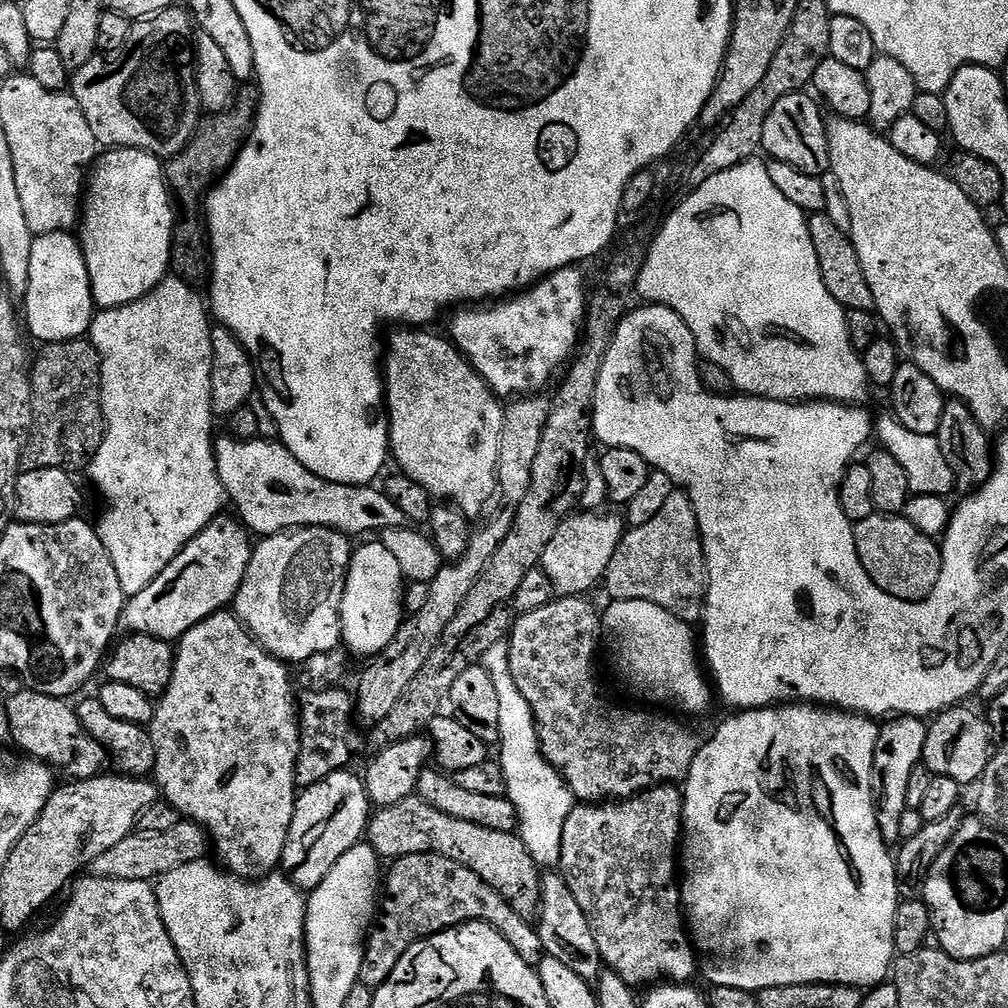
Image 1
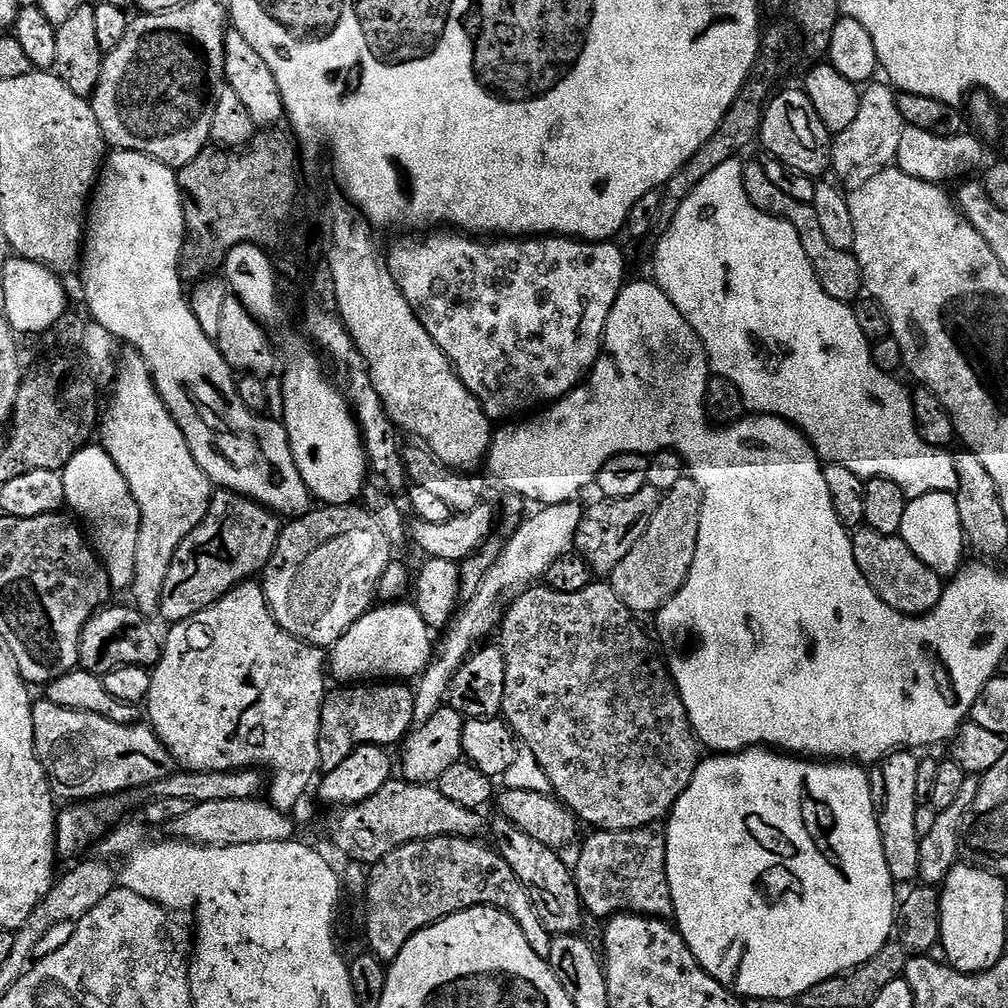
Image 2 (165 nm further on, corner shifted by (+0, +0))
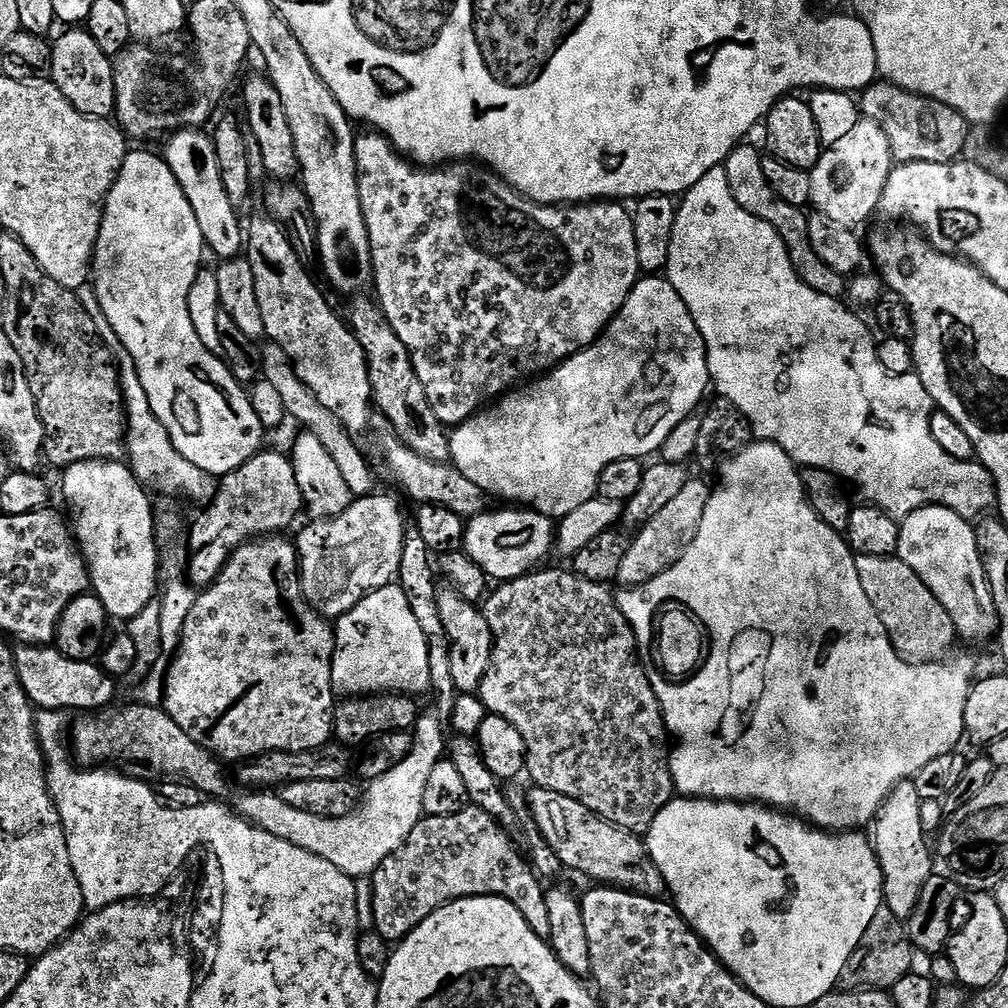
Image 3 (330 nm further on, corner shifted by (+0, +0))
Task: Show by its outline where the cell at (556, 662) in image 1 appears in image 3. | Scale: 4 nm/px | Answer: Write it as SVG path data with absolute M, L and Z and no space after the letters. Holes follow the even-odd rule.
M547 568L533 570L527 576L520 576L517 580L501 583L497 587L500 589L496 593L493 591L483 601L482 611L492 631L492 658L478 697L491 715L506 718L521 734L528 751L526 772L527 775L532 775L531 783L535 787L553 790L558 794L566 794L566 798L574 798L575 801L586 806L587 810L593 811L594 814L616 827L625 828L626 831L637 834L647 833L654 818L658 818L658 814L663 808L674 799L674 785L672 771L668 765L670 737L668 727L664 725L664 711L660 708L644 661L641 660L636 636L628 624L625 609L621 605L620 608L616 605L615 598L608 593L609 589L605 585L590 582L586 578L577 576L571 570L559 572L556 568Z

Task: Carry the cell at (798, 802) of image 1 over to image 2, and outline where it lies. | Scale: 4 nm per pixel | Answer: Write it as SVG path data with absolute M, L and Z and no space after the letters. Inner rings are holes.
M767 746L747 748L741 752L712 754L707 758L701 759L699 766L694 770L694 778L690 778L690 786L686 786L686 790L680 795L675 806L673 806L666 820L668 828L666 827L664 845L666 846L666 878L670 886L672 916L674 917L675 927L682 934L682 938L686 942L690 954L694 954L694 958L700 963L702 970L706 970L706 974L710 974L718 983L729 988L731 992L735 992L737 996L753 1000L757 1000L758 998L766 998L767 1000L796 1000L803 997L804 992L810 990L810 986L818 986L818 982L826 982L826 978L844 976L853 970L860 969L864 964L877 959L883 953L880 951L887 946L888 940L890 944L890 941L893 939L896 927L896 909L898 907L898 895L896 896L898 884L897 881L892 879L890 866L886 866L886 850L882 850L882 834L878 830L878 818L874 810L872 781L869 773L866 774L864 772L867 771L855 762L817 762L812 758L797 758L791 754L785 754Z

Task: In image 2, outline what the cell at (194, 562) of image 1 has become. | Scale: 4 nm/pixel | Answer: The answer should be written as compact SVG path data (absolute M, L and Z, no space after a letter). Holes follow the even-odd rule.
M217 491L212 497L212 504L208 507L206 518L202 518L200 525L185 538L182 546L178 546L174 554L174 562L170 562L170 570L162 586L159 619L168 620L169 625L182 622L206 610L206 606L218 602L218 598L222 598L237 584L251 581L255 577L252 576L255 572L256 575L263 573L274 554L281 531L282 520L276 513L260 504L255 504L252 500L247 500L237 492Z

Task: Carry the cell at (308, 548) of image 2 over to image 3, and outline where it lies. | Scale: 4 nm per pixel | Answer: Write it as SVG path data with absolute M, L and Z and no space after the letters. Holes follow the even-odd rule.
M373 494L371 496L362 496L353 499L352 505L342 514L337 516L329 516L327 518L316 518L308 524L300 532L300 537L295 537L296 554L300 561L300 589L304 591L304 599L308 601L309 606L314 611L319 612L325 618L339 618L345 616L359 602L363 596L368 596L374 590L384 588L393 583L394 577L399 570L399 562L402 561L404 533L406 529L406 521L404 522L404 512L400 509L400 504L392 496L380 496L381 494Z

